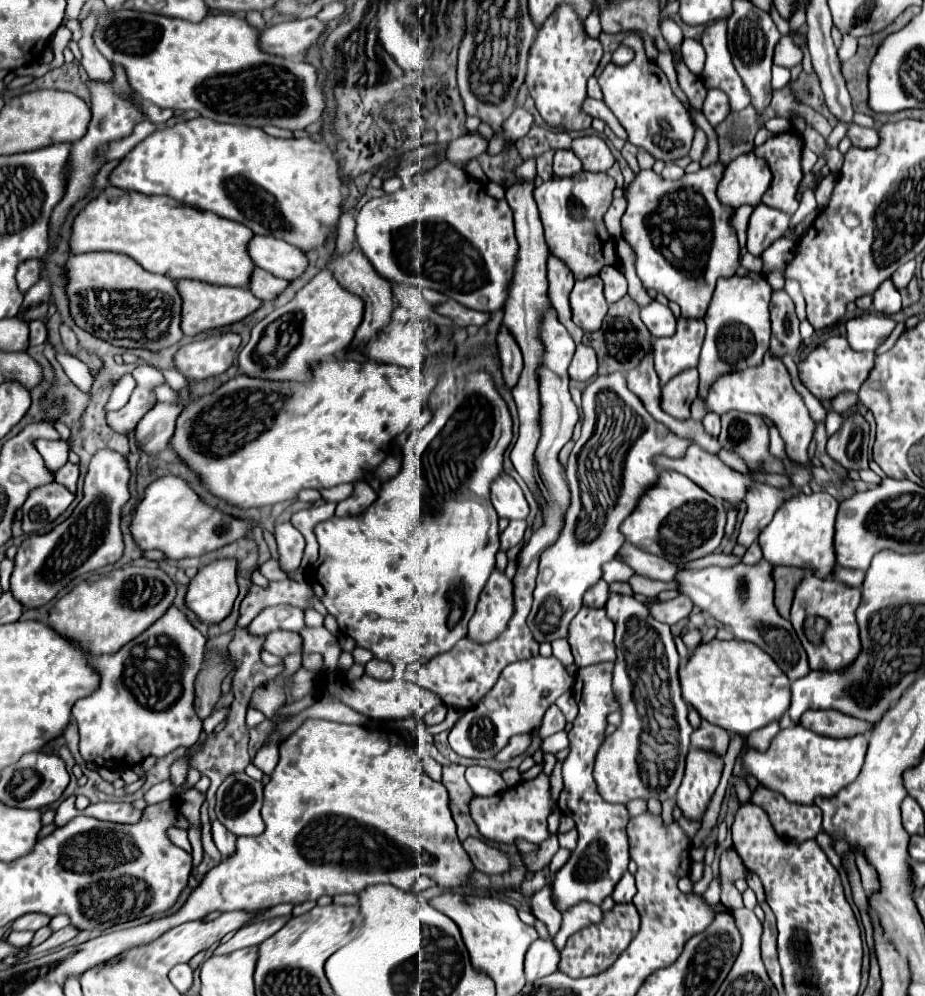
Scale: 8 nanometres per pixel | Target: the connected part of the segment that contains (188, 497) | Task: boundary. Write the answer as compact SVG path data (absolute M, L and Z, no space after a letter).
M163 476L147 486L143 500L139 502L131 520L131 536L139 550L159 550L167 560L181 560L213 552L229 542L235 542L247 534L249 522L229 518L209 506L205 506L197 494L175 476Z

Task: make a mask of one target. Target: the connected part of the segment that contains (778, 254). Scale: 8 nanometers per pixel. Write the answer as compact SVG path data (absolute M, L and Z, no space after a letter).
M781 238L779 242L769 246L761 254L761 258L763 258L763 274L769 280L773 290L783 288L785 280L783 280L781 268L783 268L783 264L787 264L793 258L793 250L795 250L795 242L789 242L787 238Z

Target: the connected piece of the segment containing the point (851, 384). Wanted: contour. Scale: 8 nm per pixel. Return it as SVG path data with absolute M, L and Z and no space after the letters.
M833 336L827 342L823 342L821 346L817 346L799 364L799 378L823 402L823 406L829 408L829 400L835 394L839 394L843 390L853 390L853 392L859 390L859 386L867 378L867 372L873 366L873 358L875 358L873 352L855 352L855 350L851 350L851 346L847 344L845 338Z

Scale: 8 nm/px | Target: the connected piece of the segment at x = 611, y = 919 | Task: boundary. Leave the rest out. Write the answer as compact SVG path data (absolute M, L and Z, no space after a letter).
M615 904L609 912L603 912L603 920L597 924L591 924L567 938L565 950L561 952L559 960L559 972L571 976L571 978L585 978L603 972L609 968L619 954L629 946L633 936L639 930L639 914L633 904Z

